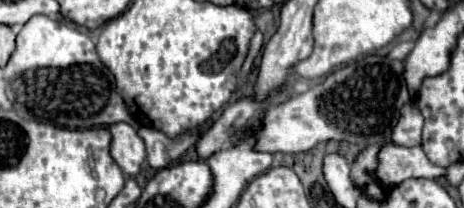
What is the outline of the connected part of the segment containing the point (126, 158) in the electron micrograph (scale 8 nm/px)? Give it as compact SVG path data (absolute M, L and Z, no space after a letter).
M128 123L110 125L112 133L112 157L126 175L138 175L146 159L146 147L136 129Z

